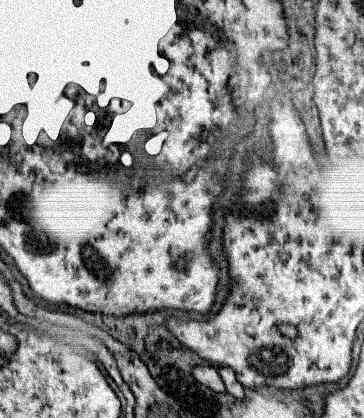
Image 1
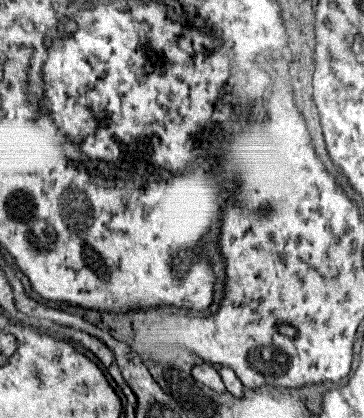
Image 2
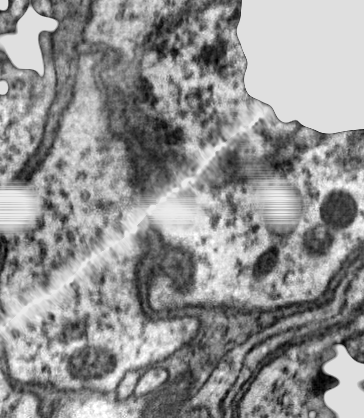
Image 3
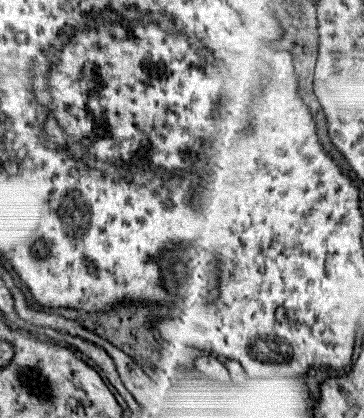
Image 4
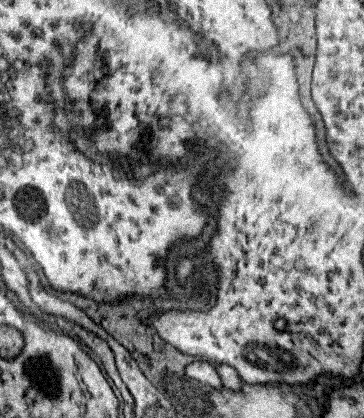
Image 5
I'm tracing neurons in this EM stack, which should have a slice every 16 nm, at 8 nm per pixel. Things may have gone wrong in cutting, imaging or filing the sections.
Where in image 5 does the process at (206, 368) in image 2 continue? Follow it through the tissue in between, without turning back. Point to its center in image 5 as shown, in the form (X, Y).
(201, 371)

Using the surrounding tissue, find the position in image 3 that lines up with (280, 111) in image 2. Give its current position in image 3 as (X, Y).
(87, 107)

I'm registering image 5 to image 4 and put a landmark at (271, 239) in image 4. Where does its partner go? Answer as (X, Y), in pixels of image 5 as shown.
(272, 252)

